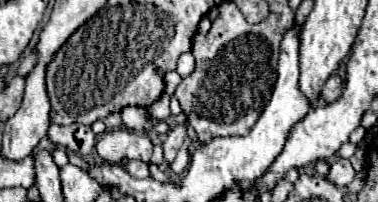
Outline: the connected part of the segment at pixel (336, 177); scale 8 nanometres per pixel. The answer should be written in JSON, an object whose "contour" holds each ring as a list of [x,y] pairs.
{"contour":[[[336,156],[330,162],[330,170],[328,170],[328,174],[324,178],[328,182],[336,184],[336,186],[348,186],[354,180],[354,168],[352,168],[352,164],[348,160]]]}

